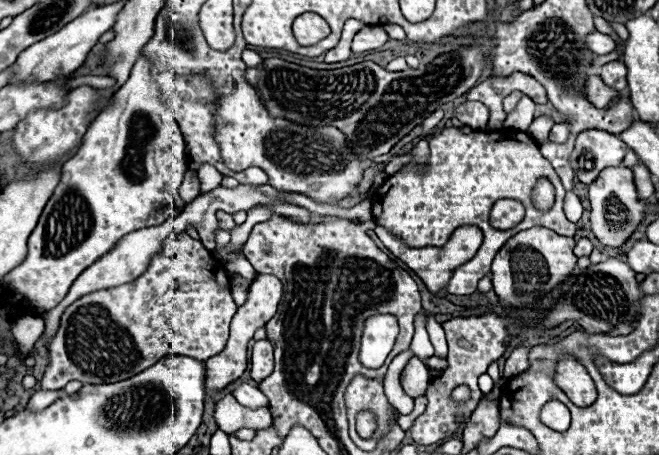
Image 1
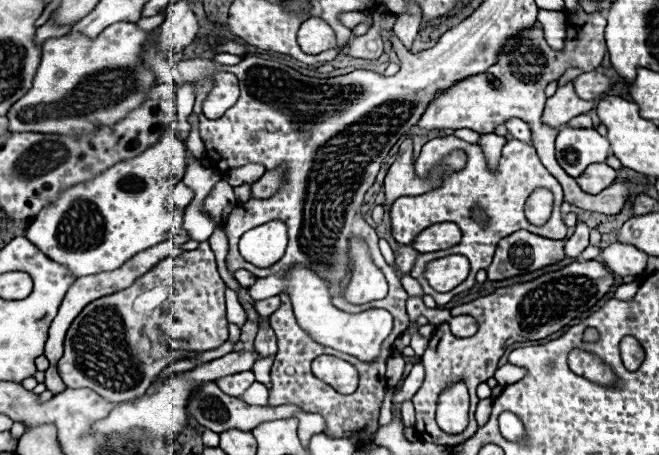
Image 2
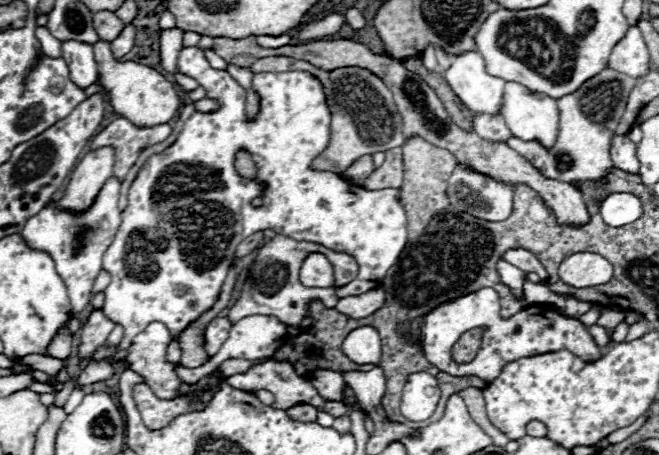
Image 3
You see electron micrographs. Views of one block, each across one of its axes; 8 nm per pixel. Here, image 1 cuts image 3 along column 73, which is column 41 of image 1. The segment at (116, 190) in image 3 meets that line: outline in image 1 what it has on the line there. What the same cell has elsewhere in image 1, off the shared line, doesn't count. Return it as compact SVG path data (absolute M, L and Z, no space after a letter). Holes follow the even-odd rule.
M140 54L130 72L130 78L114 94L114 104L102 114L98 114L94 124L84 134L84 142L78 152L68 162L64 162L60 182L54 194L50 196L46 208L42 210L34 232L28 238L28 256L18 268L4 276L2 284L16 288L30 302L34 302L40 312L46 312L60 304L60 300L68 294L70 284L80 276L80 272L84 272L100 256L108 254L108 250L112 250L122 236L140 228L160 226L168 218L180 214L188 204L178 196L180 180L188 170L184 142L178 142L178 138L182 138L182 132L172 112L168 112L162 92L154 88L154 82L150 82L150 78L152 62L148 56Z

